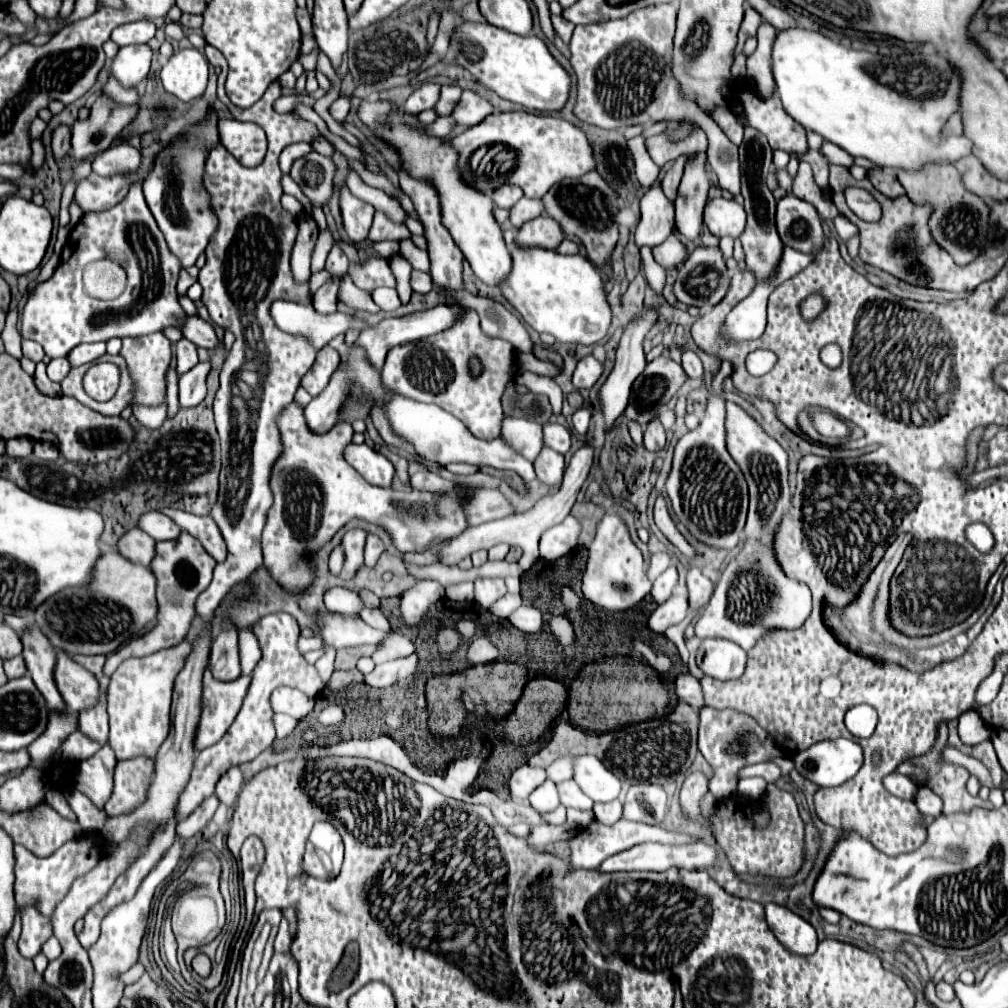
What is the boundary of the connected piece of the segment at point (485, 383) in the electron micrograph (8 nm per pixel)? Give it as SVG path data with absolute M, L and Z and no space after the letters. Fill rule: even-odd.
M468 313L466 323L438 333L416 343L404 343L390 349L386 363L382 367L384 385L390 391L408 395L410 399L436 403L454 417L458 417L474 437L496 439L502 427L502 405L500 397L516 369L516 357L512 343L504 339L492 339L482 333L478 315ZM476 355L482 363L482 373L472 377L470 359Z

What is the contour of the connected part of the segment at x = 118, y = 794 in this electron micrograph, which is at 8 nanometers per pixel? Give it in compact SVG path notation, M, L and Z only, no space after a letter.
M148 757L118 761L114 775L114 793L104 806L108 816L132 813L132 809L144 803L154 775L154 765L154 759Z

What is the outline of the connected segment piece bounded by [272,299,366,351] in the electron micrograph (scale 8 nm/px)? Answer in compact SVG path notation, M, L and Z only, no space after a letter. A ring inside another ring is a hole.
M284 299L272 303L272 317L282 331L308 337L318 351L328 345L330 339L340 333L346 333L348 329L366 329L366 323L344 313L336 311L330 315L320 315L310 305L292 303Z

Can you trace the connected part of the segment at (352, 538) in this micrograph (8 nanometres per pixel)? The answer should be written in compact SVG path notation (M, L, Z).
M356 527L356 529L348 529L342 545L344 545L344 553L346 553L346 561L344 561L344 569L340 573L342 579L352 579L354 573L358 571L358 567L364 563L364 543L366 543L366 531Z

